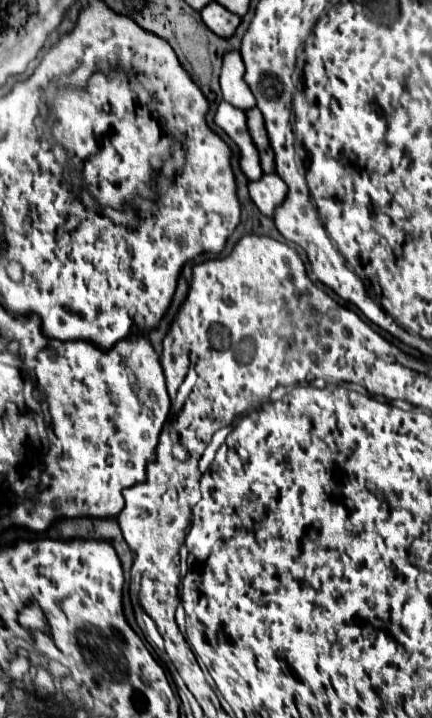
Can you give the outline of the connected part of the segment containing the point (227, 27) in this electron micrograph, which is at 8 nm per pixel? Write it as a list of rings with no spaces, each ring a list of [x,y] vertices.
[[[211,1],[205,9],[201,9],[201,17],[205,21],[205,25],[217,33],[219,37],[233,37],[233,33],[237,31],[239,23],[241,23],[241,17],[227,11],[223,5],[219,5],[217,1]]]

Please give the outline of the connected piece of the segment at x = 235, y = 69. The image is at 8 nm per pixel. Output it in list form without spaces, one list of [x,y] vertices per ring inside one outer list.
[[[231,51],[223,57],[223,69],[221,69],[221,93],[223,99],[231,105],[235,105],[237,109],[249,111],[257,105],[251,87],[245,83],[243,79],[245,73],[245,65],[243,59],[239,55],[239,51]]]

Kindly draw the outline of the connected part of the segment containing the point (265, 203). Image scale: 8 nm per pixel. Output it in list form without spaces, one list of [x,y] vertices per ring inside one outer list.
[[[265,175],[259,181],[249,183],[249,193],[259,211],[267,217],[273,217],[275,209],[285,201],[287,185],[277,175]]]

